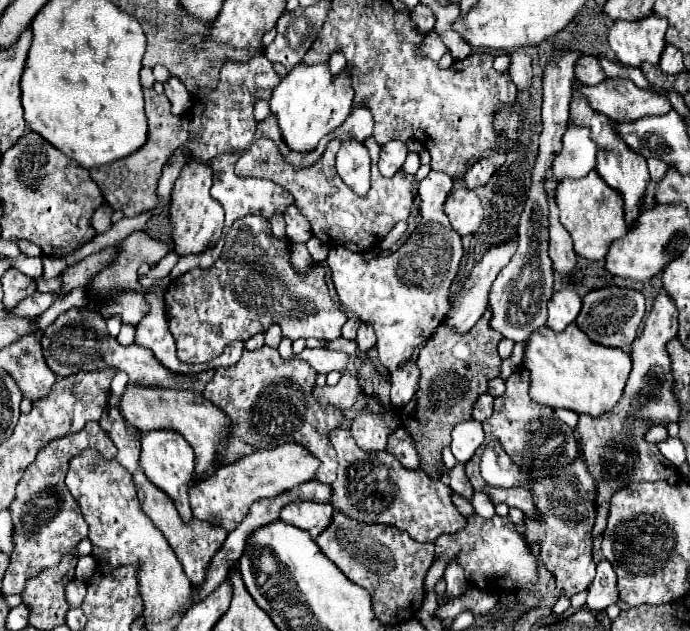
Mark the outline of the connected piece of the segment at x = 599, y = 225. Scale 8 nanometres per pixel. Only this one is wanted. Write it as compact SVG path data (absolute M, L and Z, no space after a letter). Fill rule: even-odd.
M592 170L582 180L564 180L562 184L558 184L556 202L560 208L560 222L562 226L566 226L574 240L574 252L582 258L604 260L610 244L614 240L620 240L628 232L620 194L612 192L612 188L604 184L596 170Z

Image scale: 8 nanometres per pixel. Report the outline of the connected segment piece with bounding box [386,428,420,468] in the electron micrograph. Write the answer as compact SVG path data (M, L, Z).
M398 428L394 434L390 434L386 449L408 468L416 468L420 464L414 442L410 440L410 432L406 432L404 428Z

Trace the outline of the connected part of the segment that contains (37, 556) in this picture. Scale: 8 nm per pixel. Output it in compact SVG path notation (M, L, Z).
M91 421L80 432L52 440L26 468L24 478L16 488L16 500L10 506L14 520L14 552L4 574L2 594L20 594L28 578L56 566L66 552L70 552L82 538L88 536L88 524L78 508L78 502L64 484L70 460L86 448L98 448L108 460L116 456L116 446L110 442L108 434L100 428L98 421Z

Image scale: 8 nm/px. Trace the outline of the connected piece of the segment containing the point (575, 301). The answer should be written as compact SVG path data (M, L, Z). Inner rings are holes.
M558 290L548 304L548 328L562 332L576 320L582 308L582 298L574 290Z

